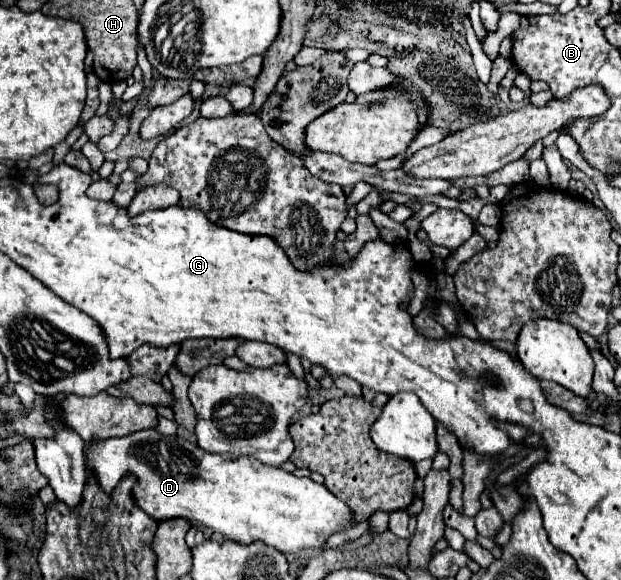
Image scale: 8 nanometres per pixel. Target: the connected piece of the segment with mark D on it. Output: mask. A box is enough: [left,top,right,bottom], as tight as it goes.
[87,429,355,553]

